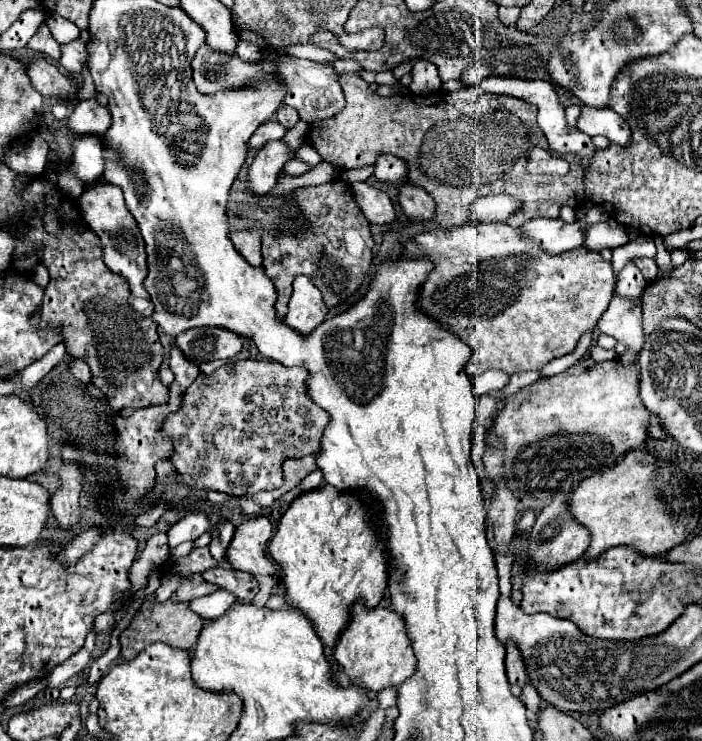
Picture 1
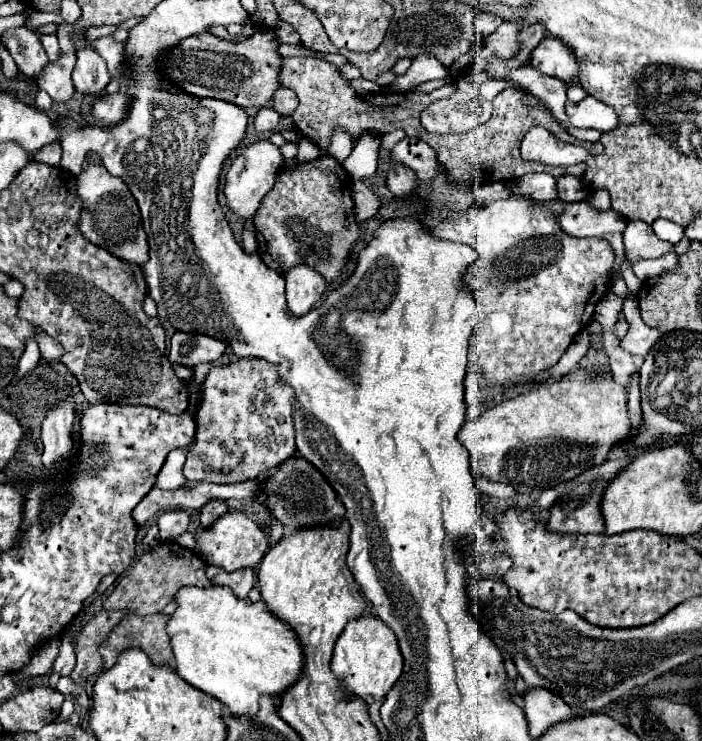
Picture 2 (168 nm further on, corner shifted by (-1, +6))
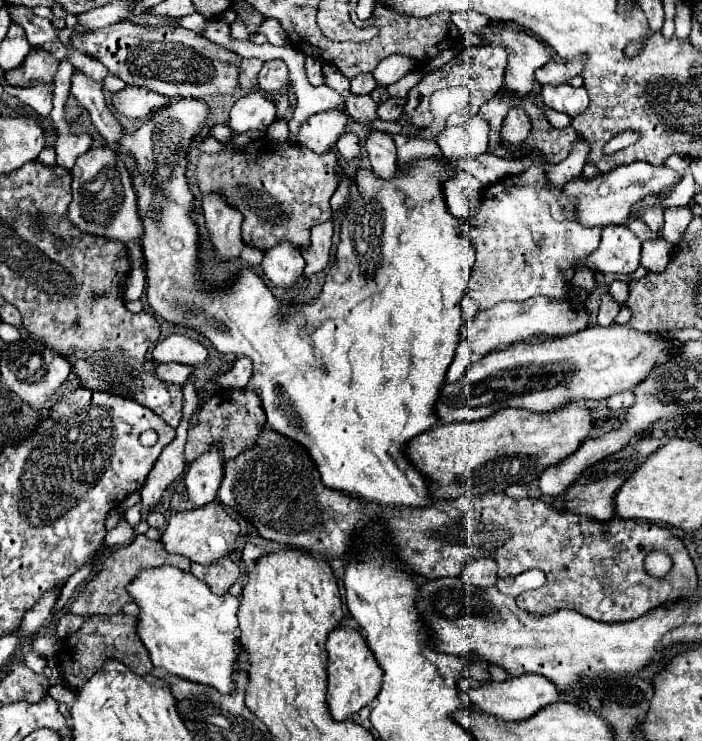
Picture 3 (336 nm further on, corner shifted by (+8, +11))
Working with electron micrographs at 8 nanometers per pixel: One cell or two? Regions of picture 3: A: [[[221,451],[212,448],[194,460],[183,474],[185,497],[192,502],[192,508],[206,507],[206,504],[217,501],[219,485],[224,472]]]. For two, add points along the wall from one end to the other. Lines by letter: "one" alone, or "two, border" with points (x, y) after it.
A: one

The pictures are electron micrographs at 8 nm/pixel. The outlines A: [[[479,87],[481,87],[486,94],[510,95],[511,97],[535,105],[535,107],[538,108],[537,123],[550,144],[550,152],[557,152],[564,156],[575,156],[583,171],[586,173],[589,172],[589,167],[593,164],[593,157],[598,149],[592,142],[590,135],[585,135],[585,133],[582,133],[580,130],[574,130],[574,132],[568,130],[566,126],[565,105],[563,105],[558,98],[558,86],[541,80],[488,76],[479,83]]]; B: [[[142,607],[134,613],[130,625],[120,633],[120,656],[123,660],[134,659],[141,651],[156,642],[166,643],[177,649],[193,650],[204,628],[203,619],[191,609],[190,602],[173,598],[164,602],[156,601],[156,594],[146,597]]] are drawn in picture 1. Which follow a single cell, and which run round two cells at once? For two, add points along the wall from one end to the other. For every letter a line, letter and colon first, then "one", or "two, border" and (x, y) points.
A: one
B: one

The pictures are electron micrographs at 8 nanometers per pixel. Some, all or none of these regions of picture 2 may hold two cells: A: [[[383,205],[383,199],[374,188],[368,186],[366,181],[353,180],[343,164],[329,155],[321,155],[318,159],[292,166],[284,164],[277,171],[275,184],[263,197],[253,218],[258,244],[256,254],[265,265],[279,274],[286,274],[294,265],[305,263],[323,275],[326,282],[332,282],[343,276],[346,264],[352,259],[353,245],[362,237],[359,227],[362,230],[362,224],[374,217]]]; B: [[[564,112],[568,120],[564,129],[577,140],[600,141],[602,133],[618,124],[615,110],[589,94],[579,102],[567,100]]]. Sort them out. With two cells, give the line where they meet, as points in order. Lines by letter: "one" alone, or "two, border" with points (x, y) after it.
A: two, border (354, 180), (350, 189), (352, 209), (355, 219), (361, 225)
B: two, border (568, 124), (596, 129), (601, 133)

